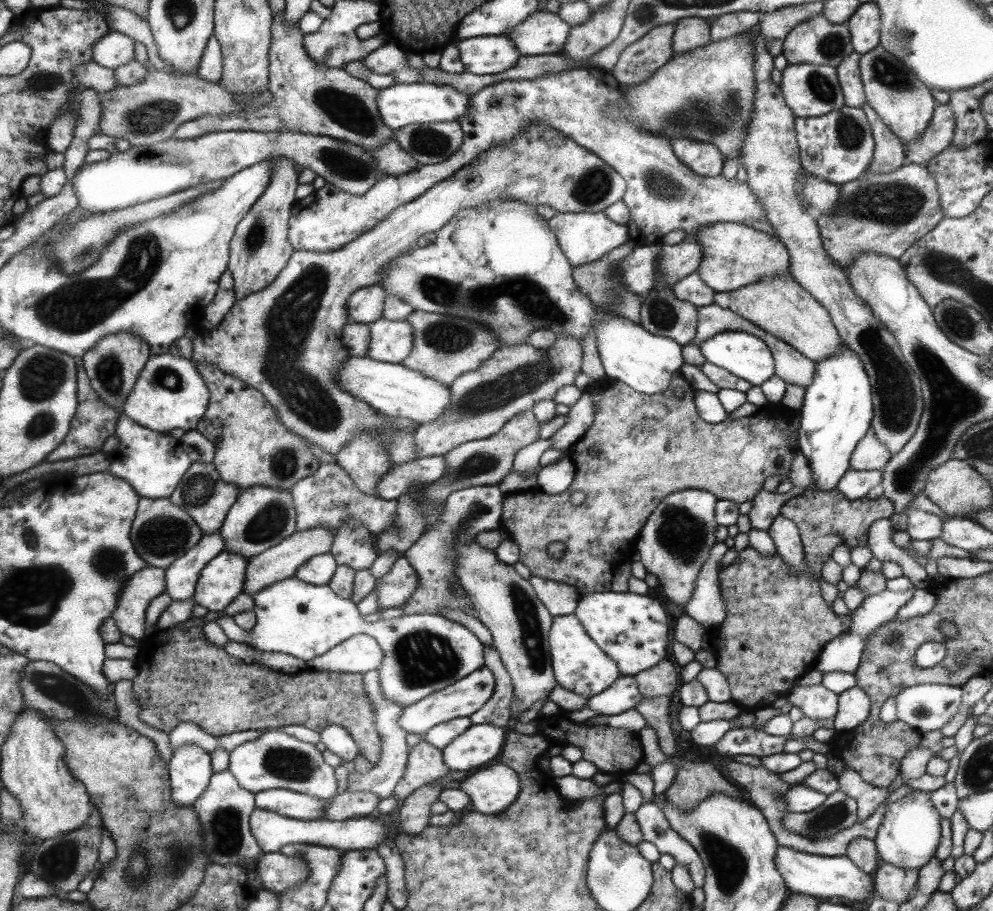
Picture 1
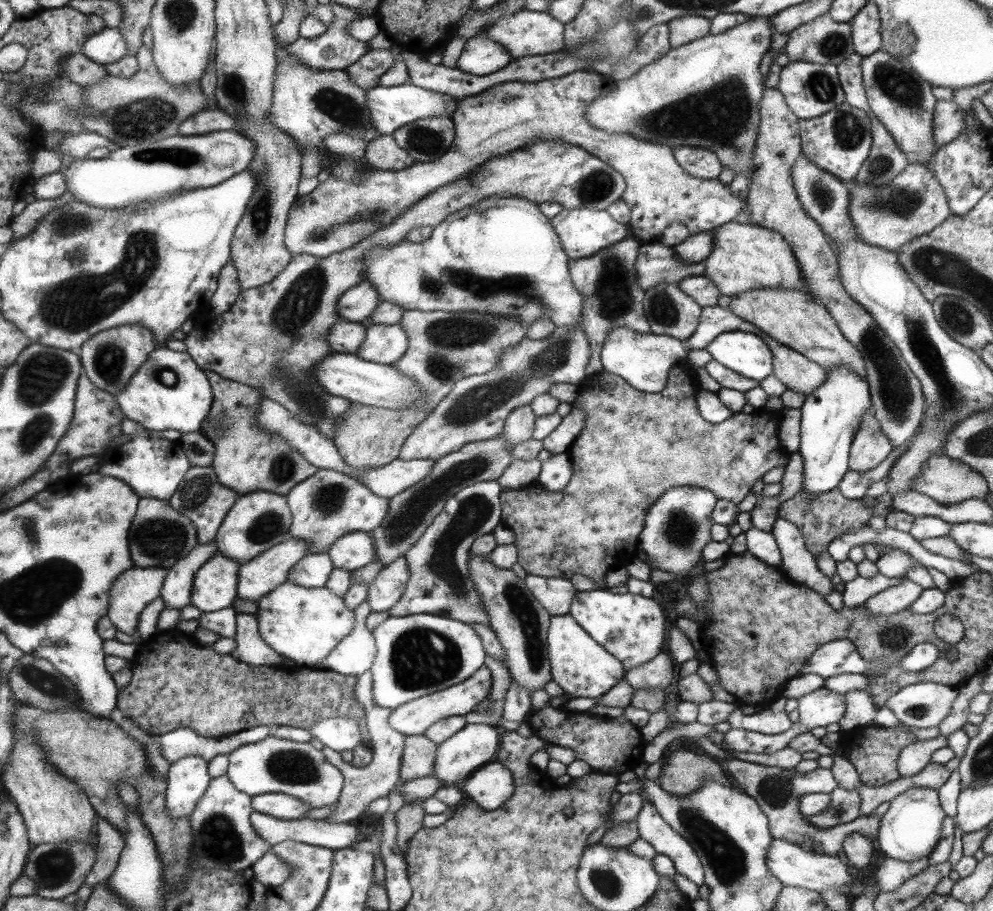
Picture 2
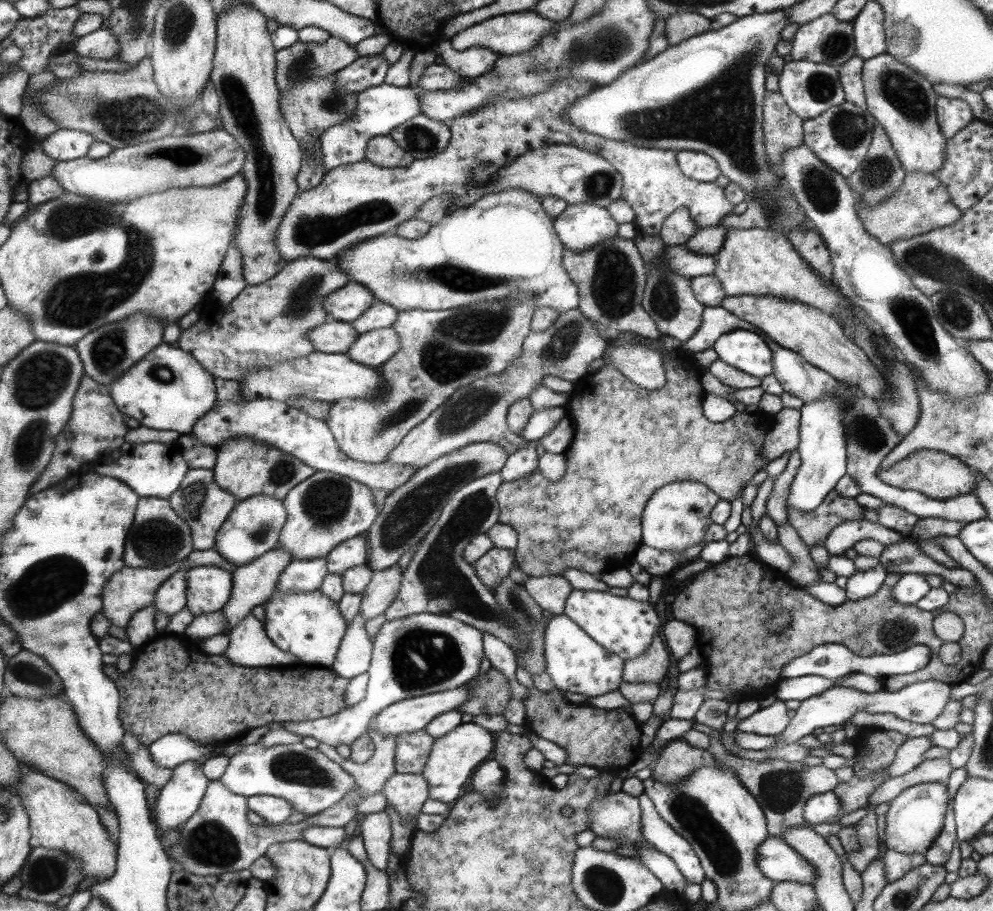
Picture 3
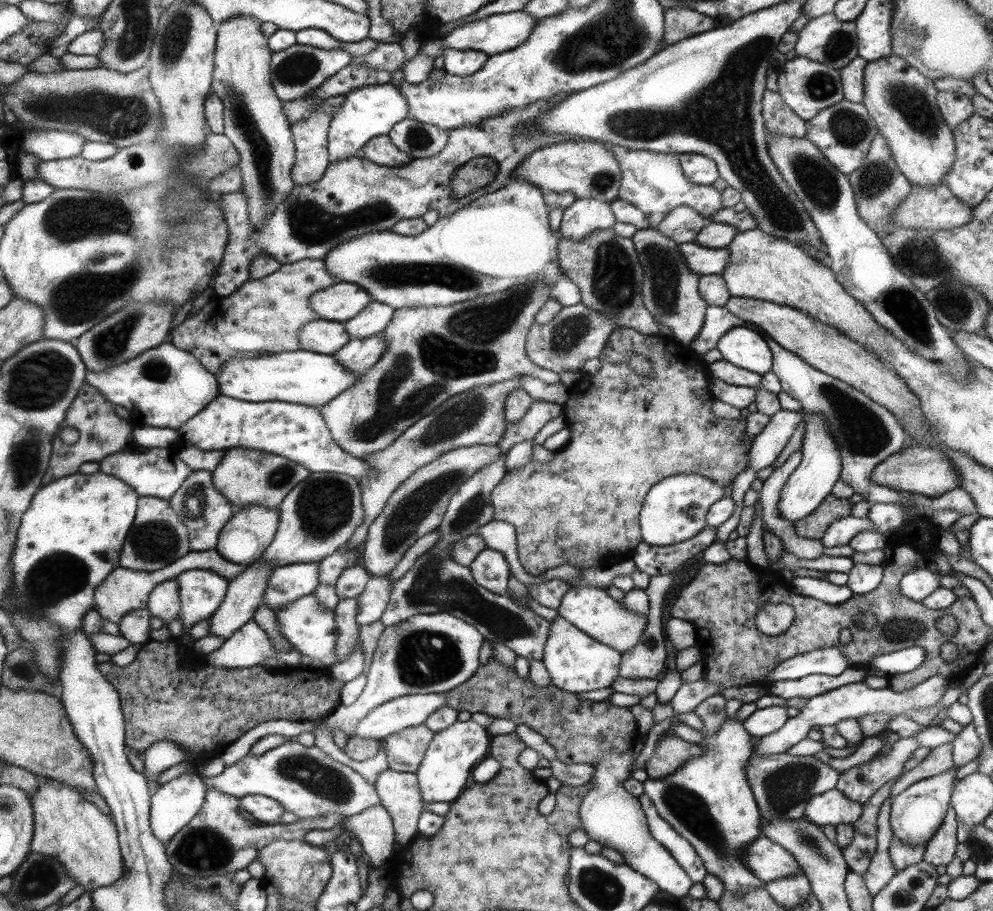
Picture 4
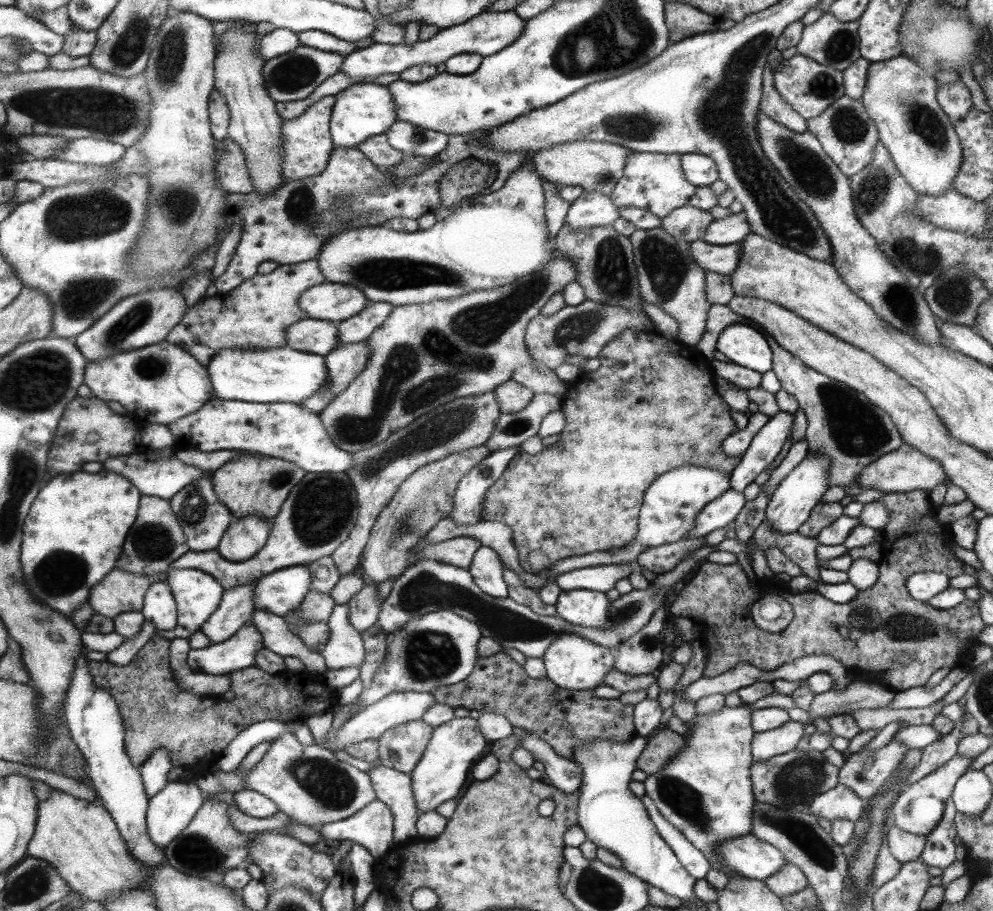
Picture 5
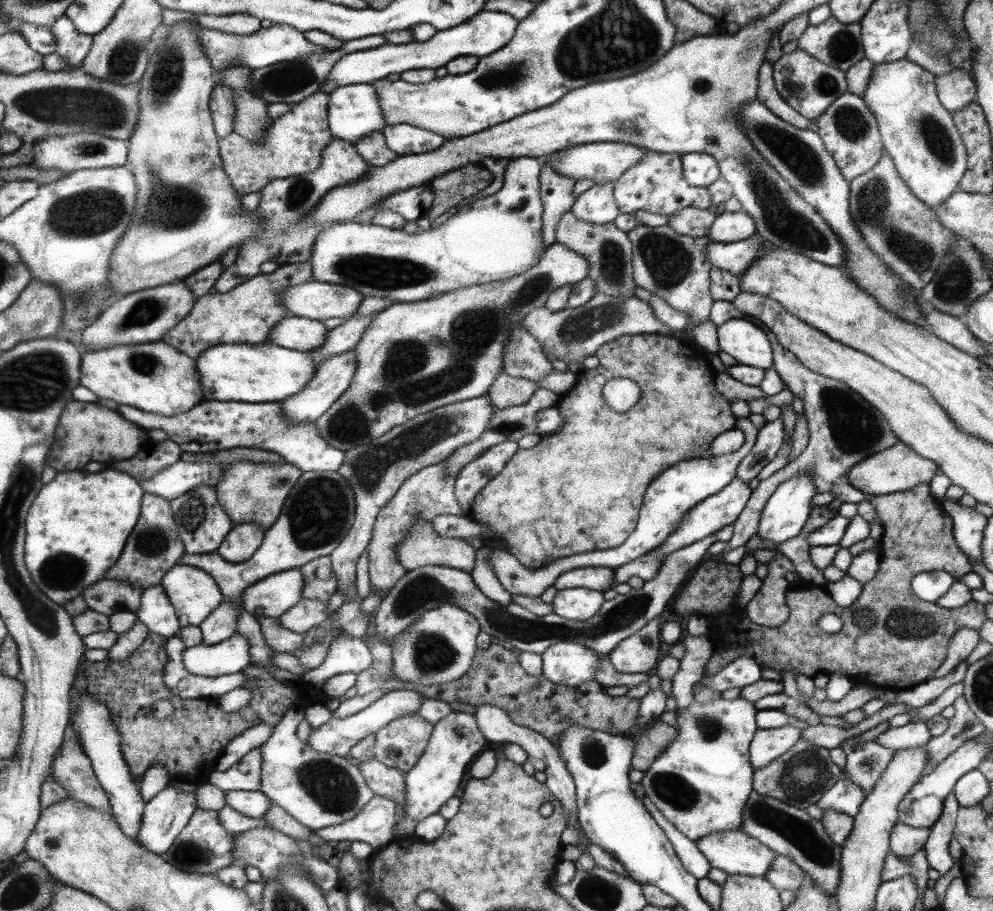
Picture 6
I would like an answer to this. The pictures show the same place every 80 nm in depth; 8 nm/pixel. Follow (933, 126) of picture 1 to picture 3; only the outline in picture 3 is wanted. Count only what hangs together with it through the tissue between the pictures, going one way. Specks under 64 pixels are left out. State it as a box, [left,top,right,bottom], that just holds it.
[936,97,972,139]

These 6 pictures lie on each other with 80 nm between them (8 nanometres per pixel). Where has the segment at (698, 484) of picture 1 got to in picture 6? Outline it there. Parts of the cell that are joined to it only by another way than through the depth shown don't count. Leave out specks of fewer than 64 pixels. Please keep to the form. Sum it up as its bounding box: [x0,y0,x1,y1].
[468,334,736,569]

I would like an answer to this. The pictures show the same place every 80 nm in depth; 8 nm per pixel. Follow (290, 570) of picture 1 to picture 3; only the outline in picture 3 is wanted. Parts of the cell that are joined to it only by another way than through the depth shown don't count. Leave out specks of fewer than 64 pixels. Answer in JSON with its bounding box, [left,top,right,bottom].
[221,550,293,632]

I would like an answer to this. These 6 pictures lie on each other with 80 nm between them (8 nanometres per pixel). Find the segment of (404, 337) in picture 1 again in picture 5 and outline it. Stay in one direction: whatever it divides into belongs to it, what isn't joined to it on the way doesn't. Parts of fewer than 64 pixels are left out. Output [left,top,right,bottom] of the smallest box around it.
[298,341,370,414]

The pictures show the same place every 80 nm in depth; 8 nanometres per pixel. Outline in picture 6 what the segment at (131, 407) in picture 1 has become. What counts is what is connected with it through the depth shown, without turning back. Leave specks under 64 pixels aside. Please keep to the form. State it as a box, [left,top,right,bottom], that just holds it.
[81,340,204,416]

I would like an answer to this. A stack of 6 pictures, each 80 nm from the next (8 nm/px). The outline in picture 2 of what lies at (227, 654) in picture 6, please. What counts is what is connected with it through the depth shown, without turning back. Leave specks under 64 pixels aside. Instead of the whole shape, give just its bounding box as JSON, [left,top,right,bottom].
[234,614,284,666]

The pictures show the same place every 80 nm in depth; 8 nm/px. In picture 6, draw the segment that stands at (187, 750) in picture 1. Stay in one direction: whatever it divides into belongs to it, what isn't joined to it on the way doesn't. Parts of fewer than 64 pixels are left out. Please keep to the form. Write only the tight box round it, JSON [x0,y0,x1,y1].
[139,787,198,855]

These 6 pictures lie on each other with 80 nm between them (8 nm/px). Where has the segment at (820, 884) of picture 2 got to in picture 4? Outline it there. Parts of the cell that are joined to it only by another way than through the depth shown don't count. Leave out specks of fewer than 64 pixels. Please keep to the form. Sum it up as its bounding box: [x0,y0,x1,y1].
[742,836,801,882]

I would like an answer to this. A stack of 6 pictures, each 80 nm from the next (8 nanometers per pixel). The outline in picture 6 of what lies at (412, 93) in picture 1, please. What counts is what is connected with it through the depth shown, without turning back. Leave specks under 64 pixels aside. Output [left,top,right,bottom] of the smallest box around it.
[328,84,386,144]

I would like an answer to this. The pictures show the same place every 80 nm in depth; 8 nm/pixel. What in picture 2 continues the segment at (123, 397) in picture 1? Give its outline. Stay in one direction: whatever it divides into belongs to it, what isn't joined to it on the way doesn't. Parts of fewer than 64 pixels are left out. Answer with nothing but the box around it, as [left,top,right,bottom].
[79,324,157,396]

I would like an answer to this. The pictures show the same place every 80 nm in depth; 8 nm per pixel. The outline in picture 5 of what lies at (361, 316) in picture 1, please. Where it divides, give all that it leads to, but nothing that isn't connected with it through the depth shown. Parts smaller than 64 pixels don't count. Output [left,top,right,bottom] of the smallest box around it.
[297,281,369,322]

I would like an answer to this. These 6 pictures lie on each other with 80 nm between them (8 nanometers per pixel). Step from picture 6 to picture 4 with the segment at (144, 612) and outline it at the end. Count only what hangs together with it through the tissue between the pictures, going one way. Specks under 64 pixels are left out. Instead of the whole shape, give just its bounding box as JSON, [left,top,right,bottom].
[148,579,184,624]

